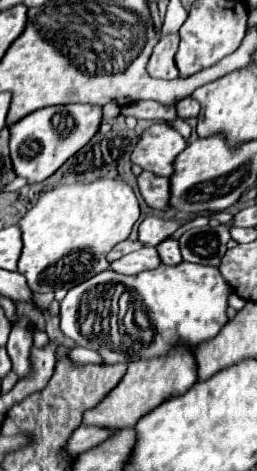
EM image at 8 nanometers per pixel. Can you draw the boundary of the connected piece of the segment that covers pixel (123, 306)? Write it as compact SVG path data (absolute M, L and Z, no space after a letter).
M179 263L177 267L159 265L157 269L143 271L139 275L117 275L115 271L103 271L81 285L69 289L65 299L61 301L61 331L73 339L79 347L93 349L101 353L105 363L119 363L119 361L137 361L137 359L151 359L167 355L175 345L199 345L203 341L213 339L221 327L229 321L227 319L227 295L229 285L221 277L217 267L205 267L195 263Z

